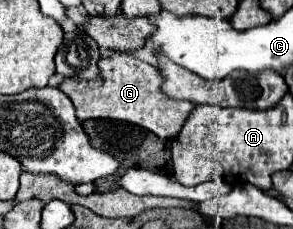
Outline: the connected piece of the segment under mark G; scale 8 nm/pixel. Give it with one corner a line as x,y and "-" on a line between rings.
113,53
107,59
101,59
101,79
97,83
85,83
83,79
65,79
59,89
73,101
77,109
77,119
117,119
127,121
147,131
155,133
159,139
175,139
195,103
177,101
163,93
163,77
157,67
133,57
131,53

